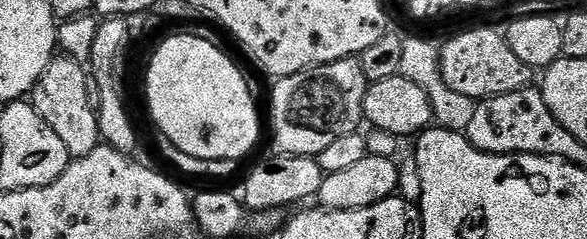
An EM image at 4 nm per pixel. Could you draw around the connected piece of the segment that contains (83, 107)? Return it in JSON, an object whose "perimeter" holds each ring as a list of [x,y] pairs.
{"perimeter":[[[56,57],[44,69],[40,81],[36,81],[32,92],[32,102],[36,113],[52,125],[56,137],[64,141],[71,160],[86,157],[103,142],[98,124],[97,110],[88,101],[88,71],[74,59]]]}

